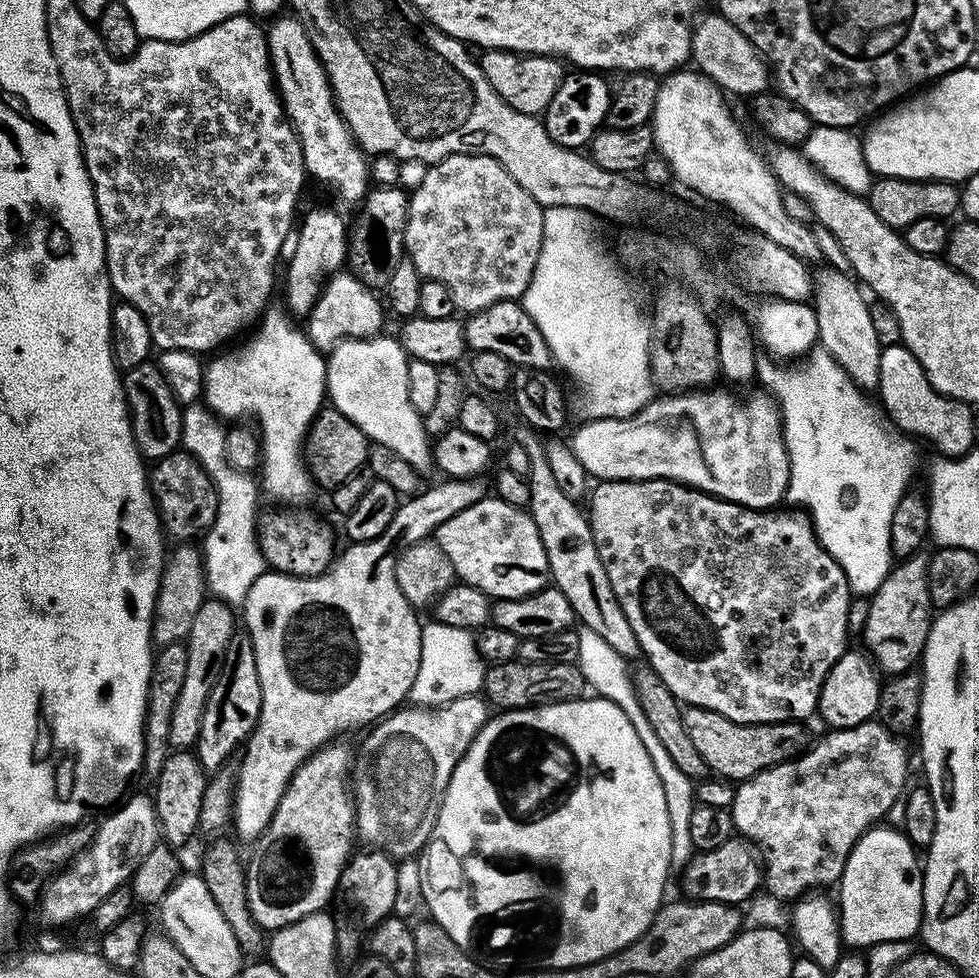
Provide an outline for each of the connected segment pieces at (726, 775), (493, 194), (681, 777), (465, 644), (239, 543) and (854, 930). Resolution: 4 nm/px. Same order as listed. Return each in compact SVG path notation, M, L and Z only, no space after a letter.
M685 707L682 711L682 722L694 750L702 754L709 773L729 782L749 780L754 774L770 766L792 760L808 751L810 739L805 725L800 722L786 724L739 724L714 710Z
M454 154L438 160L427 169L416 189L408 197L408 221L402 245L407 259L414 262L424 280L442 282L457 309L464 314L480 312L503 300L519 301L534 274L542 250L544 209L499 162L489 156Z
M585 626L580 630L580 641L576 644L576 656L574 656L575 663L580 665L585 685L591 691L593 688L596 691L593 693L599 699L614 702L614 706L618 706L622 710L622 714L626 714L626 718L630 718L630 726L634 726L638 738L642 738L642 746L646 746L646 754L650 754L650 762L654 762L654 771L658 773L658 782L662 782L662 794L666 794L666 810L672 831L671 867L676 870L683 869L694 855L694 849L690 842L690 814L694 807L693 777L682 774L682 770L678 770L674 758L670 758L670 753L666 750L666 746L662 746L658 734L654 734L654 729L650 726L645 711L642 710L642 702L638 702L629 661L625 660L622 654L618 654L618 650L614 650L614 646L610 646L594 630Z
M425 623L420 629L422 658L418 666L418 678L414 678L411 703L425 708L439 708L451 700L477 695L481 691L486 671L485 661L477 648L477 637L466 628L431 623Z
M203 403L183 407L181 445L198 460L206 470L219 496L218 513L214 526L206 532L202 540L205 583L209 593L231 606L241 605L250 586L266 570L264 555L258 541L258 511L260 488L251 473L238 471L229 466L225 454L227 431L214 412Z
M879 824L860 836L847 858L840 876L838 917L841 943L850 950L867 950L878 942L900 941L917 937L924 920L924 875L919 853L901 829Z

